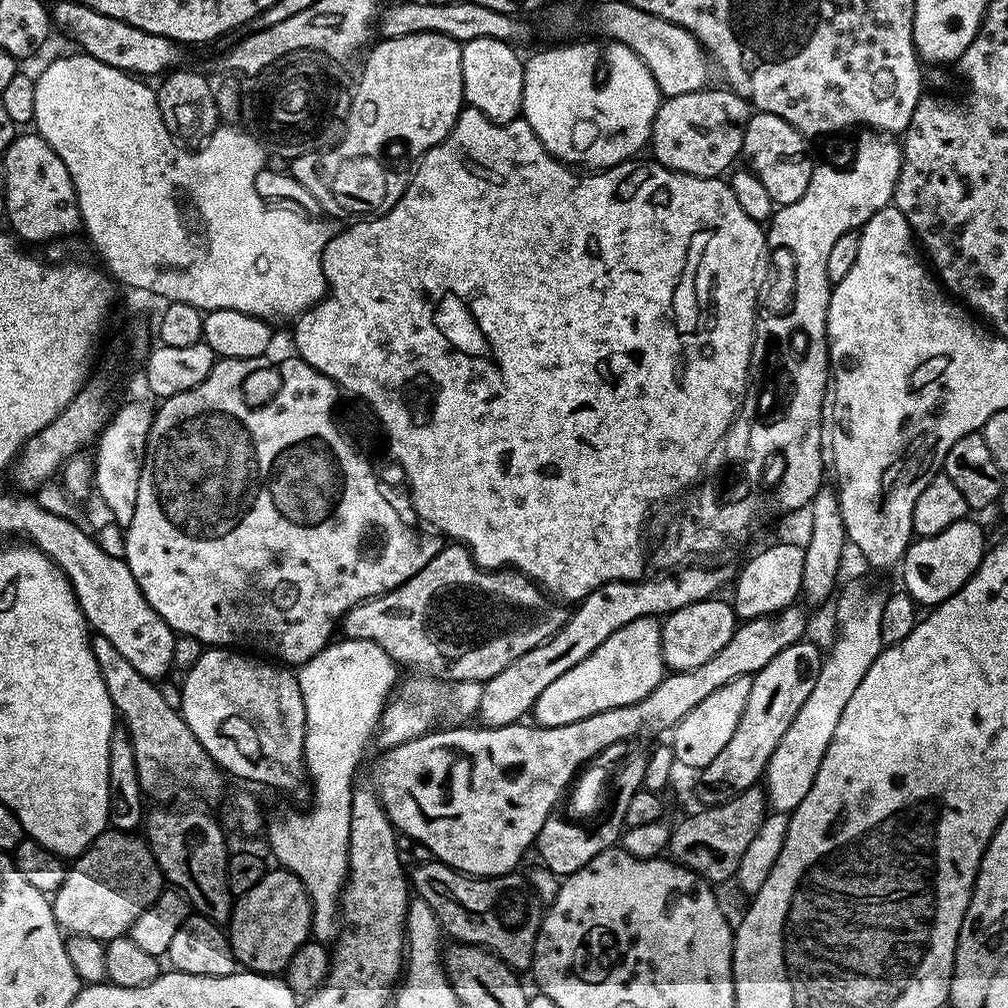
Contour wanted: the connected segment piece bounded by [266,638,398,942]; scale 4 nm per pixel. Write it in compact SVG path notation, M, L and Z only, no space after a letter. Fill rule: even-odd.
M347 638L337 639L330 642L318 654L314 654L314 658L310 658L305 664L299 665L298 679L302 692L302 702L305 703L305 740L304 740L304 762L307 768L307 775L310 781L310 803L312 809L309 812L288 812L285 816L276 816L272 821L267 821L266 832L268 828L268 844L272 847L272 852L276 855L276 860L281 869L293 874L300 879L302 886L308 895L308 901L312 904L312 930L311 939L321 942L328 942L335 937L338 931L338 913L340 911L340 893L344 891L344 881L348 878L348 847L350 846L350 806L352 805L352 790L356 776L356 767L360 764L360 759L364 756L364 751L368 748L368 743L373 743L376 729L380 723L380 715L384 709L384 704L392 695L393 688L398 683L398 666L386 654L386 650L382 650L382 646L378 646L369 640L349 640Z

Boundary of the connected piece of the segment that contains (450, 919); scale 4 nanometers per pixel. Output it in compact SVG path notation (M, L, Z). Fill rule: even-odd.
M431 858L417 863L417 867L410 872L410 888L419 899L424 900L434 910L441 929L453 937L453 941L461 944L473 944L493 952L500 960L517 970L531 969L534 958L534 946L538 942L540 923L544 921L545 905L542 903L537 891L527 879L520 874L506 876L470 876L466 872L459 872L449 864Z

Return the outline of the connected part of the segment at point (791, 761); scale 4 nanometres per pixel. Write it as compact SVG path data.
M858 581L849 584L841 583L836 604L836 641L832 649L827 649L818 670L818 682L814 682L814 691L802 710L798 710L798 718L790 722L790 730L782 734L782 742L774 750L768 763L766 773L766 795L772 812L790 814L810 794L810 786L814 786L814 778L818 774L818 766L822 766L822 758L826 758L826 750L830 746L830 738L834 738L834 730L842 718L842 710L846 710L846 702L858 690L862 678L870 666L874 666L874 658L884 651L882 642L882 606L885 597L879 596L872 588L863 588Z

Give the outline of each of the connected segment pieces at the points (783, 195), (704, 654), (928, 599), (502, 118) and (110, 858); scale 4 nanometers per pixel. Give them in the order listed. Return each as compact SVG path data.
M753 111L748 117L748 124L744 127L743 159L748 159L747 167L766 186L773 205L798 202L802 194L806 194L806 186L810 182L810 174L814 167L814 160L808 157L806 137L790 122L778 118L778 114Z
M709 598L699 600L690 606L682 606L682 610L674 610L663 617L660 625L662 634L662 658L665 669L672 672L689 672L694 666L702 666L702 662L710 662L726 642L734 634L738 617L727 599Z
M972 518L954 522L954 526L946 526L942 534L922 536L913 539L904 551L902 569L904 568L903 591L911 594L917 605L935 606L950 598L978 570L984 561L986 543L984 544L984 528L975 524Z
M474 38L462 45L462 86L464 103L476 108L487 120L495 124L509 124L521 115L524 107L524 60L507 40L498 38Z
M106 830L80 856L71 861L65 871L62 886L51 897L52 913L65 933L73 936L85 936L101 942L107 942L119 936L129 935L142 910L146 910L160 897L166 881L160 875L160 868L152 851L148 848L147 839L131 832Z

